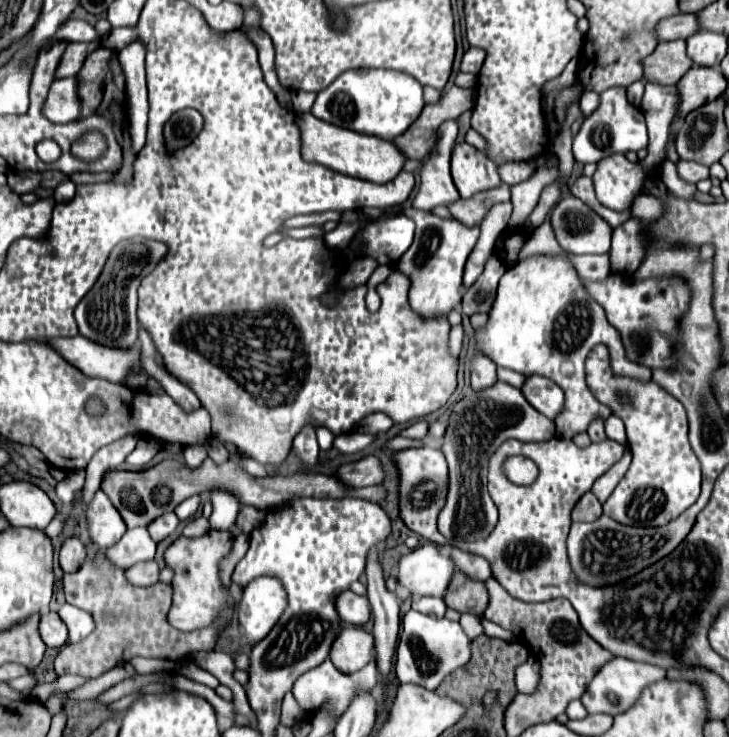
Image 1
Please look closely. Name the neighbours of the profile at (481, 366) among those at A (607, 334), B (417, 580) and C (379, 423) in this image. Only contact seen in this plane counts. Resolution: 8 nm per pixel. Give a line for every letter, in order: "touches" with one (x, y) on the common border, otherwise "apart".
A: touches (487, 356)
B: apart
C: apart

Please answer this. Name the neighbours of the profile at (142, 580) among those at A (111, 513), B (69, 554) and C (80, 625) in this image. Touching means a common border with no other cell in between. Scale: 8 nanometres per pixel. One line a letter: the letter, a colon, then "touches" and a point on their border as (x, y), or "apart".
A: apart
B: apart
C: apart

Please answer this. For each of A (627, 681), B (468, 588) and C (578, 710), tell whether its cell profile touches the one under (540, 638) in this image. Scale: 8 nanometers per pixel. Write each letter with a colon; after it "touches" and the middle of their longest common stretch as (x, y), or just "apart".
A: touches (594, 676)
B: touches (488, 598)
C: touches (569, 702)

